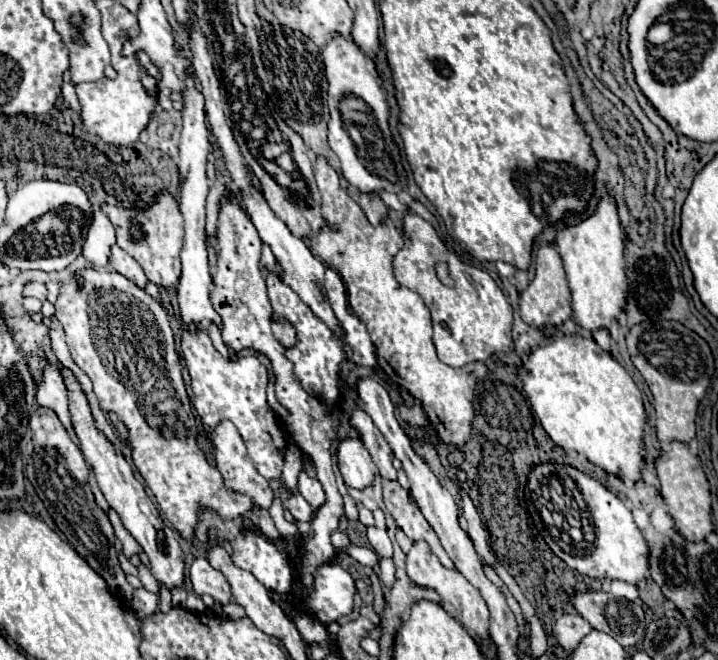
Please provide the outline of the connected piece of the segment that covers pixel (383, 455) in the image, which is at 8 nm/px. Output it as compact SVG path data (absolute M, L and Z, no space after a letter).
M360 406L354 410L350 424L360 432L360 438L364 442L366 450L370 452L374 464L378 466L382 480L396 480L396 470L392 466L392 460L394 460L392 448L388 446L388 442L380 434L380 430L374 426L370 416Z

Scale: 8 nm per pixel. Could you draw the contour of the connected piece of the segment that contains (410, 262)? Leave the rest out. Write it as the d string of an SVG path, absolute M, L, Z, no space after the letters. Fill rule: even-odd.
M406 213L404 220L404 246L394 256L394 276L396 280L422 296L424 304L432 312L434 326L434 346L438 358L448 366L464 366L476 360L486 360L494 352L508 352L514 348L506 332L512 328L512 306L506 296L492 280L492 276L476 266L464 264L450 252L438 238L436 230L420 216ZM436 264L448 264L448 274L454 286L440 282L436 274Z

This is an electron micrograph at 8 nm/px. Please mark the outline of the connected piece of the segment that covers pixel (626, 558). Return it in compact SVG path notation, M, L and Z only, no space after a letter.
M556 462L536 464L536 466L532 466L532 470L528 474L528 484L534 484L534 480L542 480L542 476L550 476L550 474L558 474L558 472L570 476L578 484L578 490L582 492L582 496L590 508L590 518L594 524L596 538L592 542L590 552L568 552L568 550L560 548L556 554L570 568L578 570L580 574L592 576L592 578L612 578L612 580L624 580L630 584L638 584L638 580L644 580L646 570L648 570L648 566L646 566L648 544L632 520L632 512L604 484L600 484L596 478L592 478L592 476L580 472L578 468L572 468L572 466L560 466Z

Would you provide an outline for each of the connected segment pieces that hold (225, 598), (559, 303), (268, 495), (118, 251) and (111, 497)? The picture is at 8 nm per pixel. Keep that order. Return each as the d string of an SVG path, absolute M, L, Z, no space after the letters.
M206 558L194 560L194 564L190 566L190 582L192 582L194 592L198 596L208 594L222 606L234 602L232 592L230 592L230 584L226 584L226 578L222 576L222 572L212 568Z
M554 244L540 246L536 252L536 274L526 290L520 294L520 314L526 324L532 326L560 326L570 314L570 288L566 280L566 272L562 266L562 258L556 252Z
M222 422L222 424L218 424L216 430L214 430L212 442L214 442L216 468L218 468L218 472L222 474L226 488L230 488L232 492L242 492L244 496L250 496L256 506L268 510L270 504L272 504L272 498L274 498L274 496L272 496L272 490L270 490L270 486L268 486L268 480L262 478L262 476L258 474L258 470L254 468L254 464L252 464L252 460L250 460L250 456L248 456L248 452L246 452L246 446L244 446L244 442L242 442L236 426L234 426L232 422Z
M112 246L112 254L110 254L110 264L114 266L116 272L120 272L122 276L126 276L128 280L132 280L134 284L138 284L140 288L146 286L146 274L142 272L142 266L132 258L128 256L126 252L122 252L122 248L118 246Z
M64 368L62 376L64 376L66 388L68 388L68 396L70 396L70 414L72 414L72 420L74 420L76 436L80 440L80 450L82 450L86 462L94 468L94 476L98 480L98 486L100 486L102 494L104 494L104 498L108 500L110 508L114 508L118 512L124 528L136 538L136 542L146 552L148 562L150 562L150 572L156 578L156 582L160 586L166 586L168 590L172 590L172 588L184 588L184 550L180 548L180 544L178 544L178 540L174 536L174 530L168 528L162 522L156 506L152 504L152 500L144 492L144 486L134 478L132 466L94 428L92 414L90 414L90 404L86 400L84 390L76 382L76 378L72 376L72 372Z

